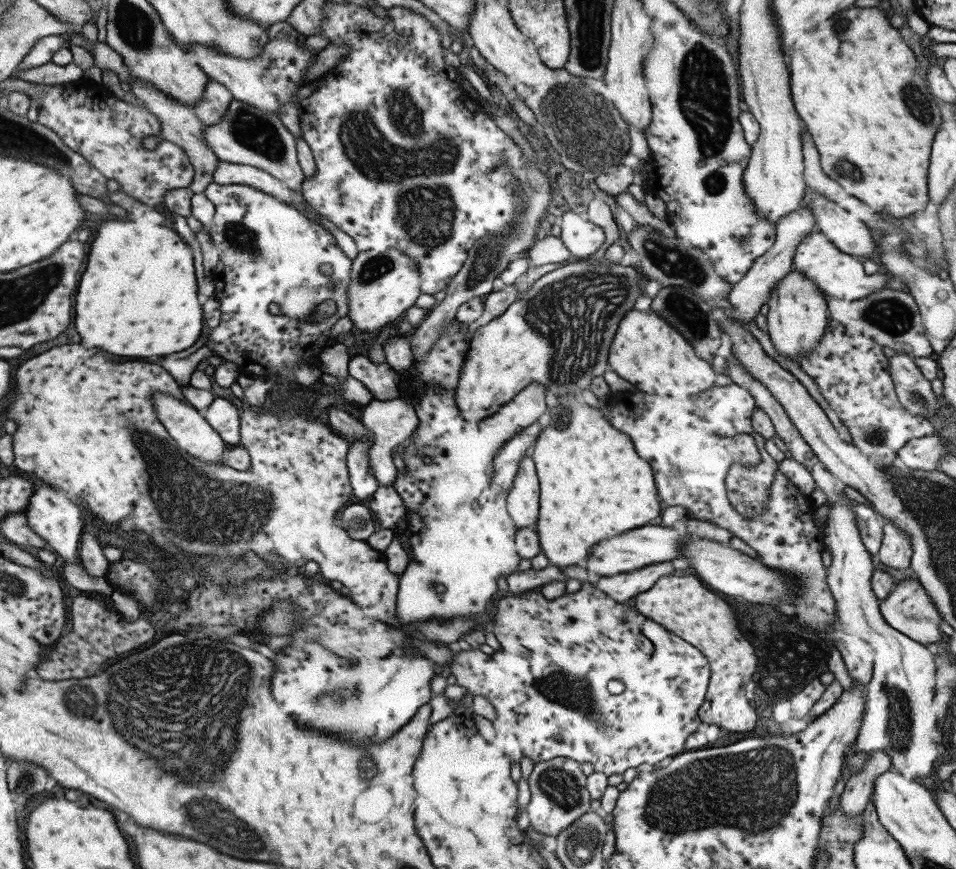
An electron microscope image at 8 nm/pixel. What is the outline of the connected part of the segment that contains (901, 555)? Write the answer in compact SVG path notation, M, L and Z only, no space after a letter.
M886 519L883 522L883 537L878 552L882 564L894 572L906 570L910 564L911 552L909 534Z

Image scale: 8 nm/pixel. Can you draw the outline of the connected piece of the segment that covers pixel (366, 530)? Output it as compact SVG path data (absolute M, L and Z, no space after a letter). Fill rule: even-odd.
M352 502L342 509L338 516L338 525L350 538L366 541L376 532L376 522L373 512L362 502Z

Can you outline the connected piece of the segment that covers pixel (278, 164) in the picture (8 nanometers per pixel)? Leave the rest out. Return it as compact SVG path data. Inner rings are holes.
M234 99L225 117L215 125L204 126L203 139L220 161L247 164L260 168L273 178L284 182L296 193L302 192L305 176L296 156L295 140L276 113Z

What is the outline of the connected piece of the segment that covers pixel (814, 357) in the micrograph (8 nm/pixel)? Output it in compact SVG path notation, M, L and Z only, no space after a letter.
M830 322L819 345L807 354L799 354L797 362L818 384L830 408L836 412L844 426L848 427L854 446L858 447L876 468L887 471L887 468L892 466L892 460L897 457L897 450L900 447L904 447L904 444L912 439L934 434L935 429L928 419L910 414L899 401L893 378L889 373L889 358L884 355L883 347L856 328Z

